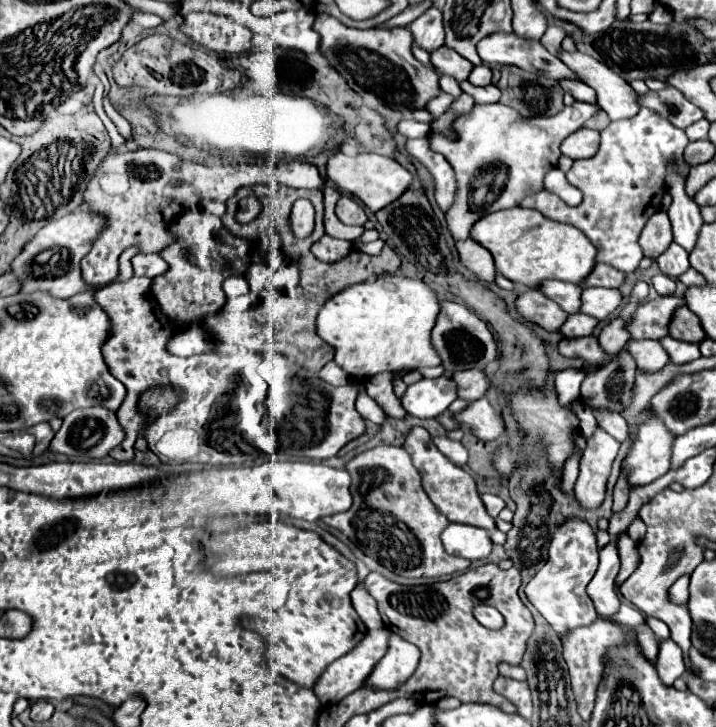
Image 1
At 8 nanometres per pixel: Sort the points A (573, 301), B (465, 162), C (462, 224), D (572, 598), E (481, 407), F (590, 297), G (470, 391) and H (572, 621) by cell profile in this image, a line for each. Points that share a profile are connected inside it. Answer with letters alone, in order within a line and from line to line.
A
B C
D H
E
F
G

